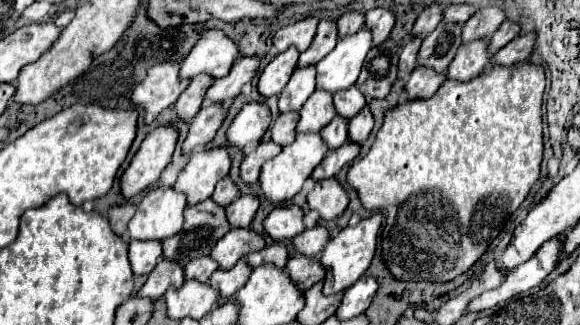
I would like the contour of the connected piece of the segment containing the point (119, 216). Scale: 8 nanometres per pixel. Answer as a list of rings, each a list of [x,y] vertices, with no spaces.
[[[126,202],[124,206],[116,206],[116,208],[110,210],[110,226],[112,226],[112,232],[114,232],[116,236],[124,238],[126,242],[128,242],[126,226],[128,226],[130,218],[134,216],[134,212],[136,212],[136,208],[134,208],[130,202]]]

